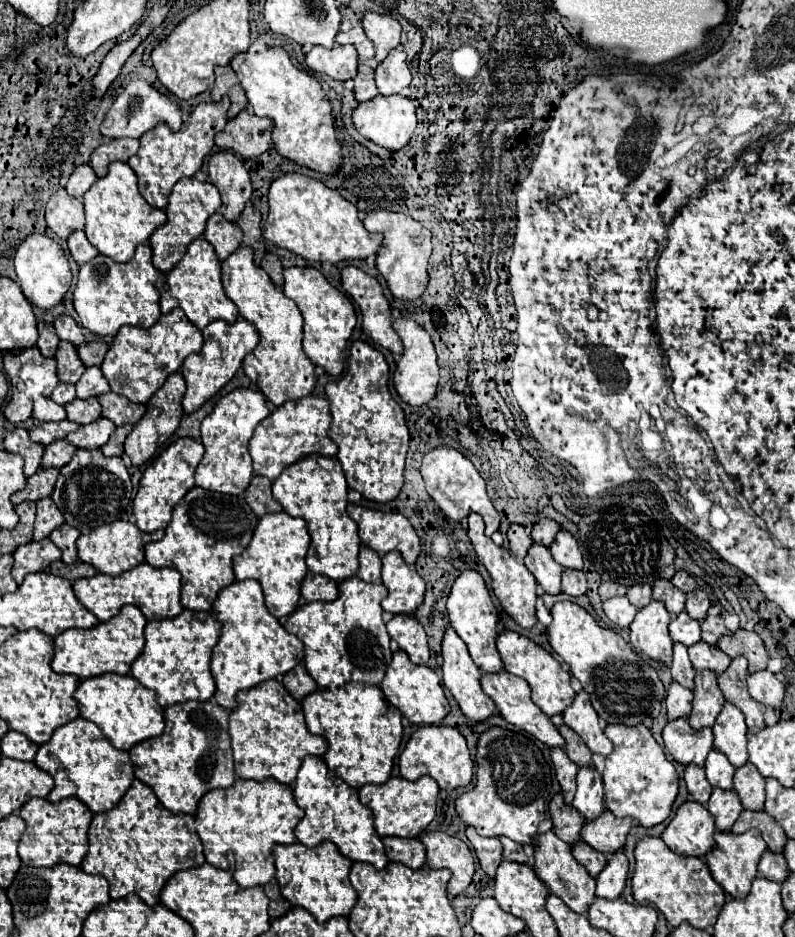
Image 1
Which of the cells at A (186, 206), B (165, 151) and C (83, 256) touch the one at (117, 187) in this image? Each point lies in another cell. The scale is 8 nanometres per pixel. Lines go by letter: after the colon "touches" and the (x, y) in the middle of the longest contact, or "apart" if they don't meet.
A: touches (160, 225)
B: touches (139, 192)
C: touches (91, 243)

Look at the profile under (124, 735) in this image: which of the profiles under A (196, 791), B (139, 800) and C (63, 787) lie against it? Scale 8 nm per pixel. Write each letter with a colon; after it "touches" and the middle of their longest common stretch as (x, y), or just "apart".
A: touches (153, 737)
B: apart
C: touches (103, 733)

